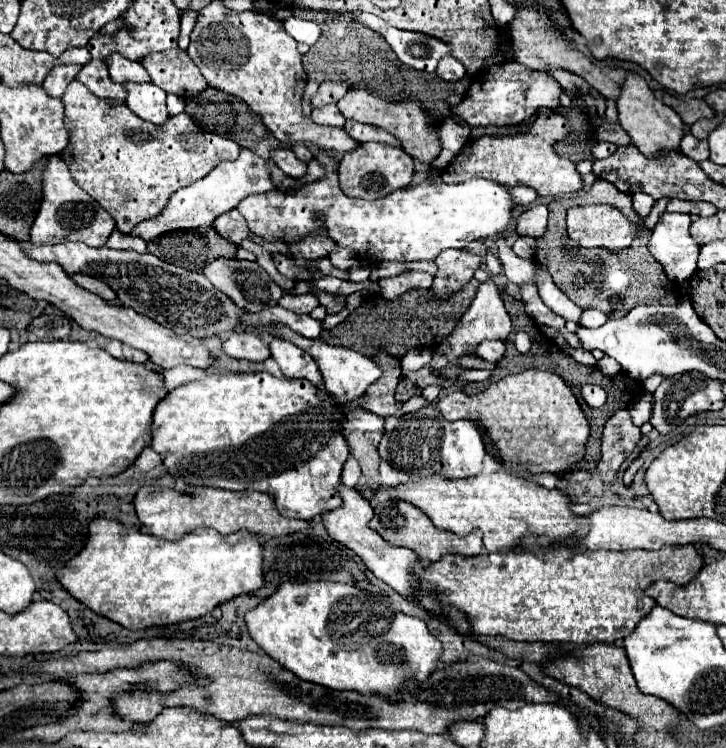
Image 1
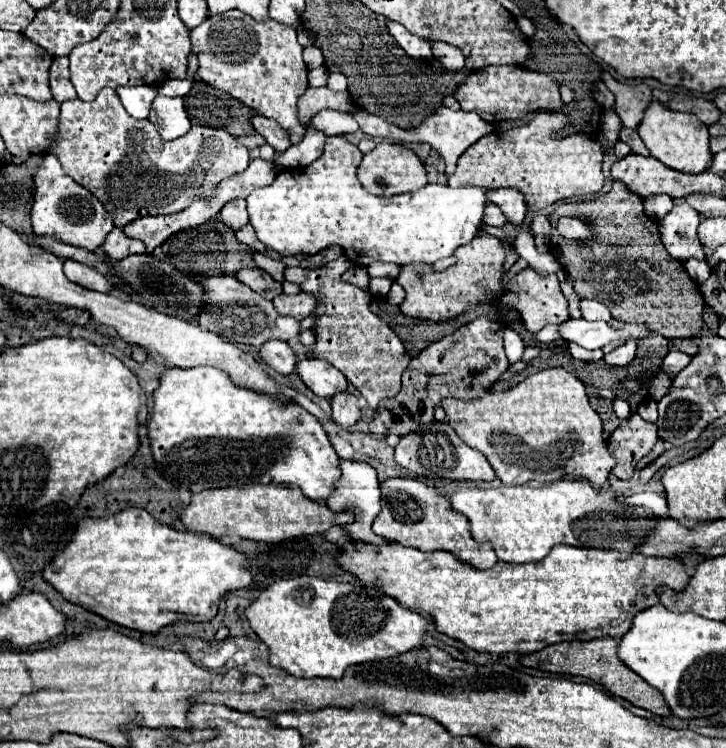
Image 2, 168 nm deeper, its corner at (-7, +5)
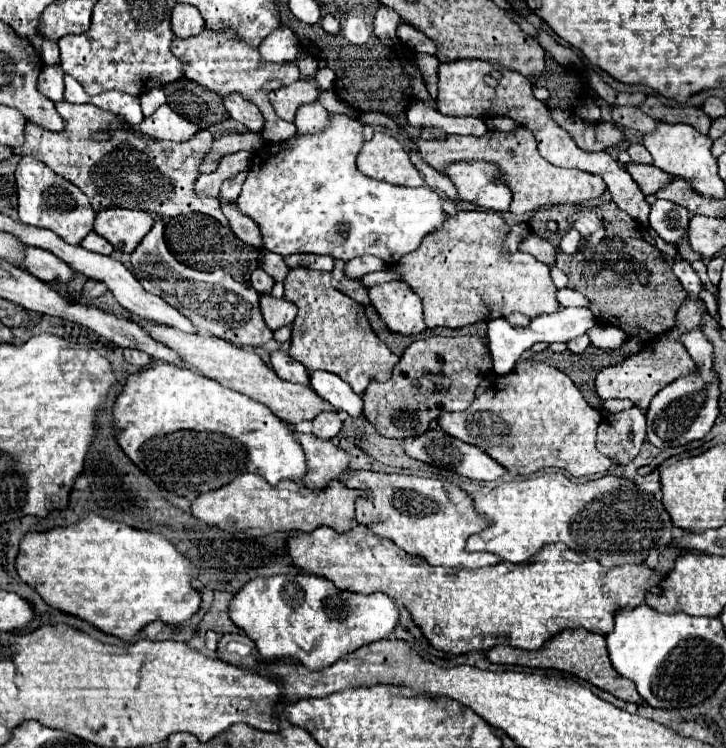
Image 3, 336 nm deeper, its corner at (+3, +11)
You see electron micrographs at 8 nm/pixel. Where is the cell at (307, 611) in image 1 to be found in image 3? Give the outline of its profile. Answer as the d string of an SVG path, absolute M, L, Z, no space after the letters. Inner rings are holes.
M308 573L298 575L272 575L272 577L256 577L248 581L232 599L230 603L230 619L232 623L242 629L254 643L258 653L264 659L274 657L294 657L302 661L308 669L324 669L326 665L332 665L342 655L380 641L388 637L394 627L398 625L398 609L394 601L384 593L372 593L372 595L358 595L348 591L338 591L332 581Z

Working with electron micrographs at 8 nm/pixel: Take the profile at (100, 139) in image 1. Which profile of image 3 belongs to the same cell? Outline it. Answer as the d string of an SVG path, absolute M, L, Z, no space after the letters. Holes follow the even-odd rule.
M63 100L55 103L55 108L59 115L66 121L66 129L60 133L52 133L46 131L34 123L28 123L24 133L26 133L26 141L22 147L16 149L18 155L32 155L38 161L42 161L44 165L48 165L52 171L56 171L58 175L62 175L64 179L70 179L76 187L82 189L82 193L90 199L92 209L94 211L104 211L110 207L124 207L124 209L142 209L142 211L154 211L166 217L176 217L180 213L204 213L214 217L220 225L228 227L228 221L220 209L220 201L218 199L210 199L210 197L200 197L194 191L194 183L198 179L198 165L202 163L204 155L210 151L212 147L212 133L202 129L198 131L190 141L186 143L174 143L174 141L142 141L134 129L122 129L116 127L120 123L124 123L122 119L118 119L118 115L98 109L90 104L71 104ZM98 131L110 131L112 139L110 141L94 141L92 135Z

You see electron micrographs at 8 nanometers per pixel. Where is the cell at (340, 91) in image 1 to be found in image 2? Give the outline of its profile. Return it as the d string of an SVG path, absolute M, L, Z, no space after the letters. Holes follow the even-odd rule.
M308 87L306 93L298 101L298 117L300 117L300 123L306 125L322 109L352 111L352 103L350 103L348 91L334 93L328 87L318 87L318 89Z

